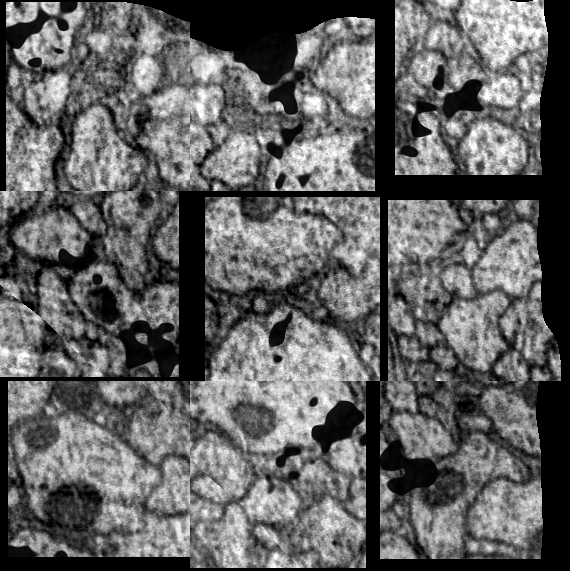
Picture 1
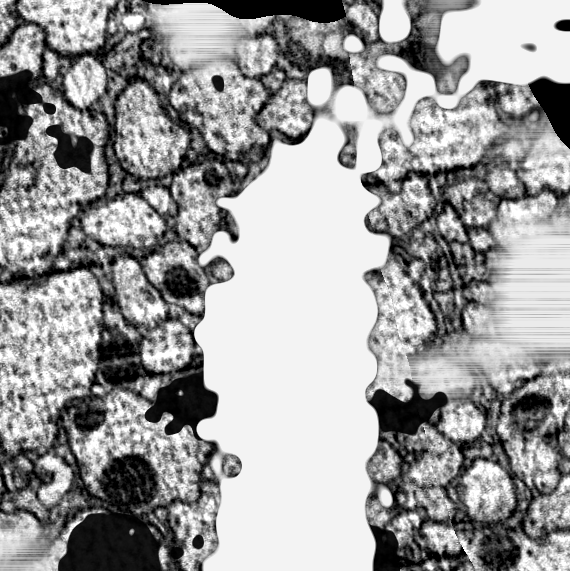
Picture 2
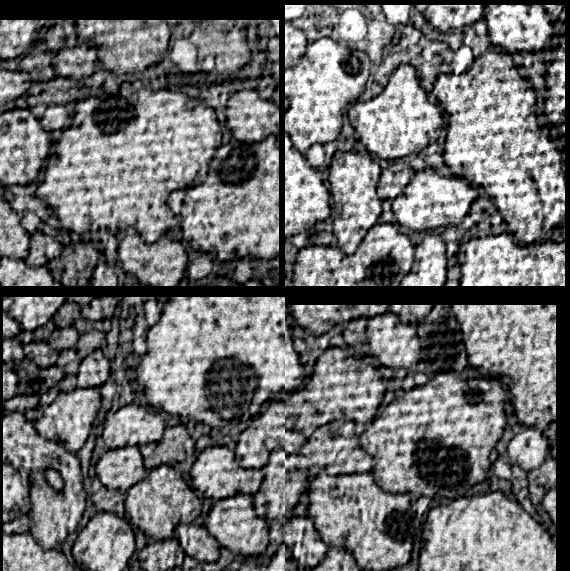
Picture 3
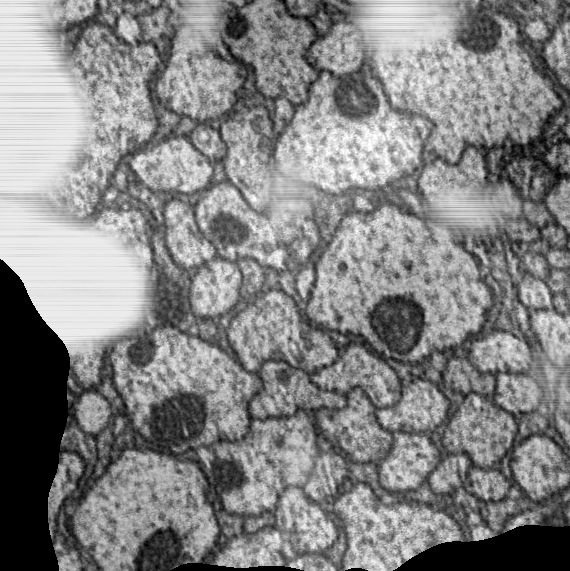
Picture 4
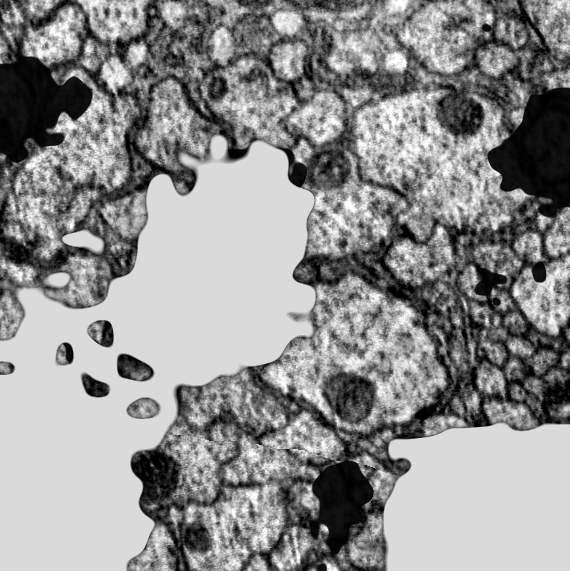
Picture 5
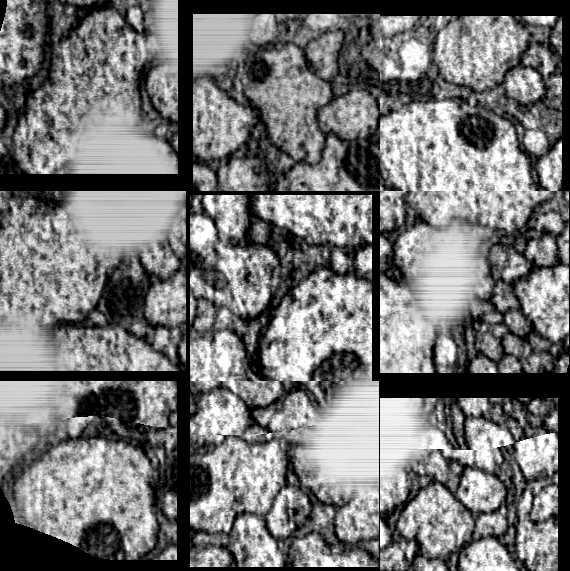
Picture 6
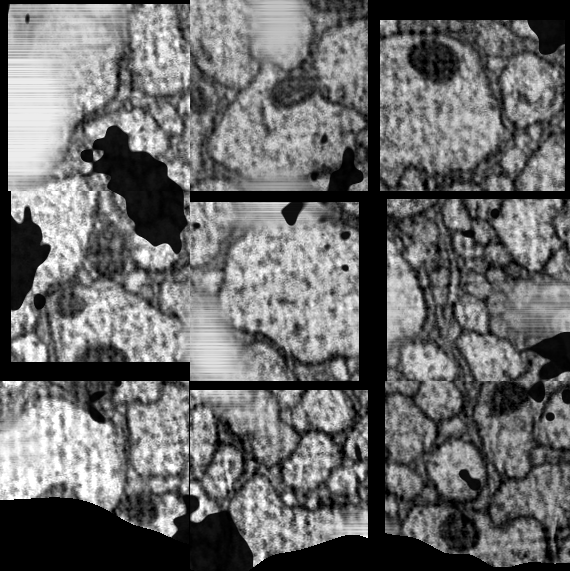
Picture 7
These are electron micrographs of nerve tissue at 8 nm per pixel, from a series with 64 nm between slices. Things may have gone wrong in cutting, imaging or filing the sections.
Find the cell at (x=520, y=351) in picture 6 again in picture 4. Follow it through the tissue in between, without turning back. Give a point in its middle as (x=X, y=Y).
(x=560, y=259)

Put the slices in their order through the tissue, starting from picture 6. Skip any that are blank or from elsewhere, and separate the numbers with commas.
6, 3, 4, 5, 1, 2, 7

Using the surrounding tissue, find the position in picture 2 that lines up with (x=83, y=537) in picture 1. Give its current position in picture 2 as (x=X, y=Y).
(x=143, y=512)

